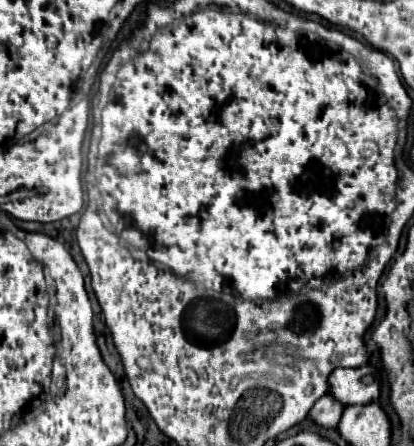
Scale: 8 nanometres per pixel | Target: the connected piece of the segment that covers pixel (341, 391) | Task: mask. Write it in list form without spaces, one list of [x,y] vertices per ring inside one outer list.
[[[363,367],[335,369],[329,377],[329,393],[343,405],[367,405],[379,399],[381,383],[363,383]]]

